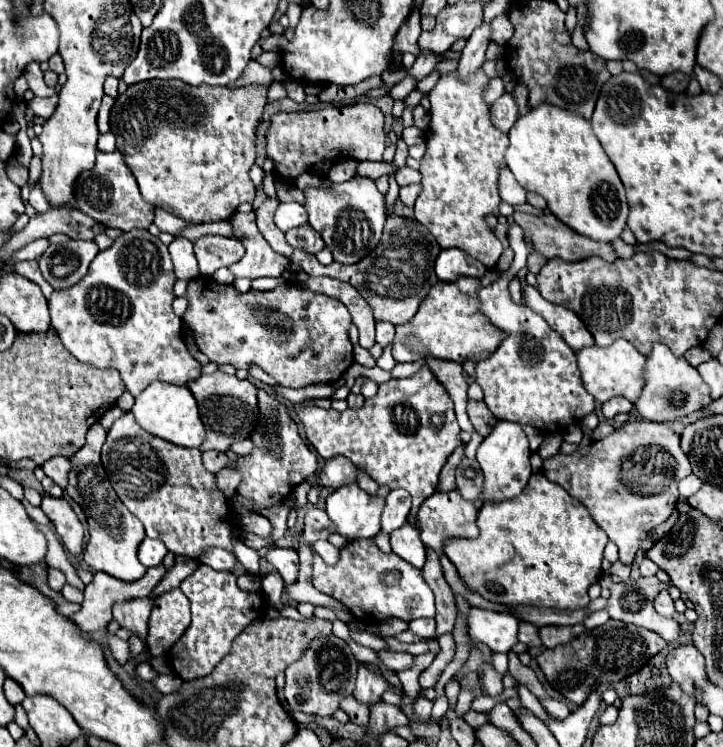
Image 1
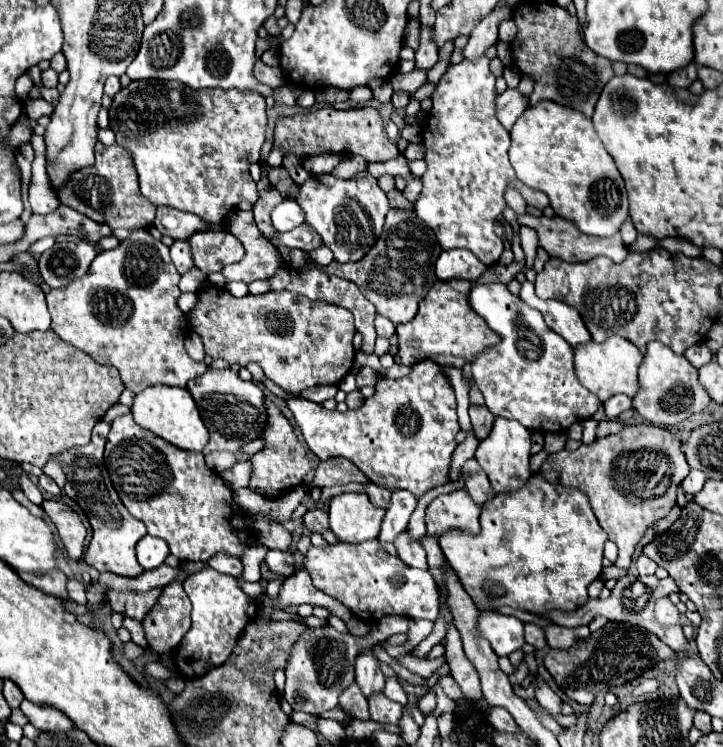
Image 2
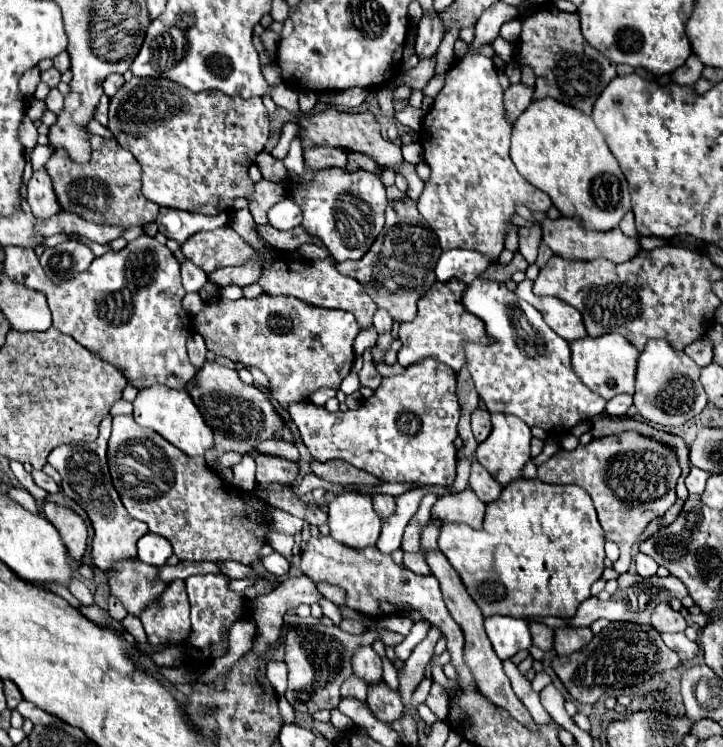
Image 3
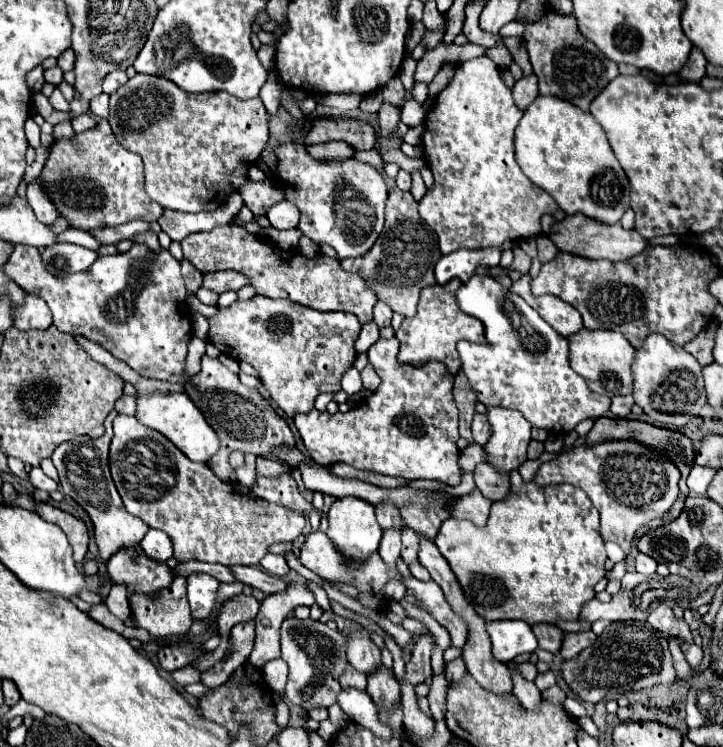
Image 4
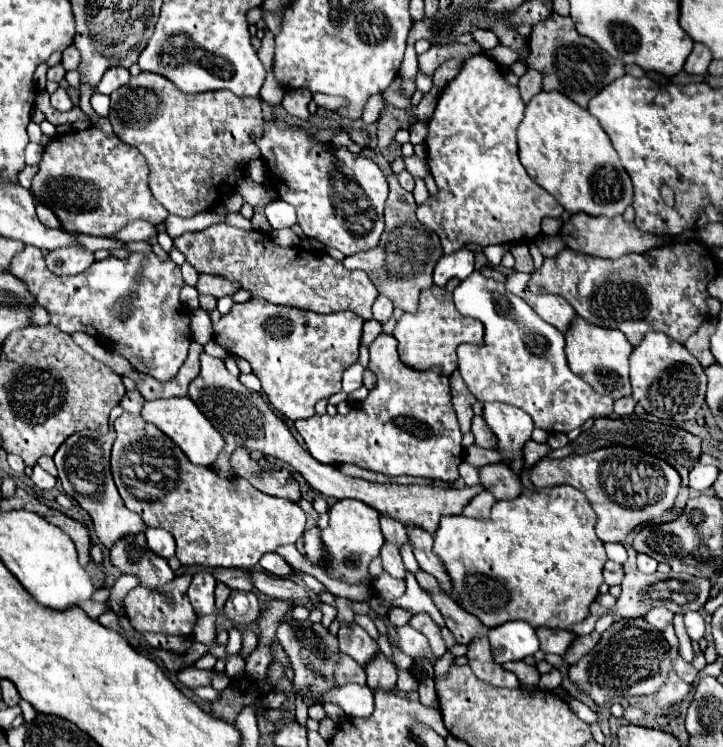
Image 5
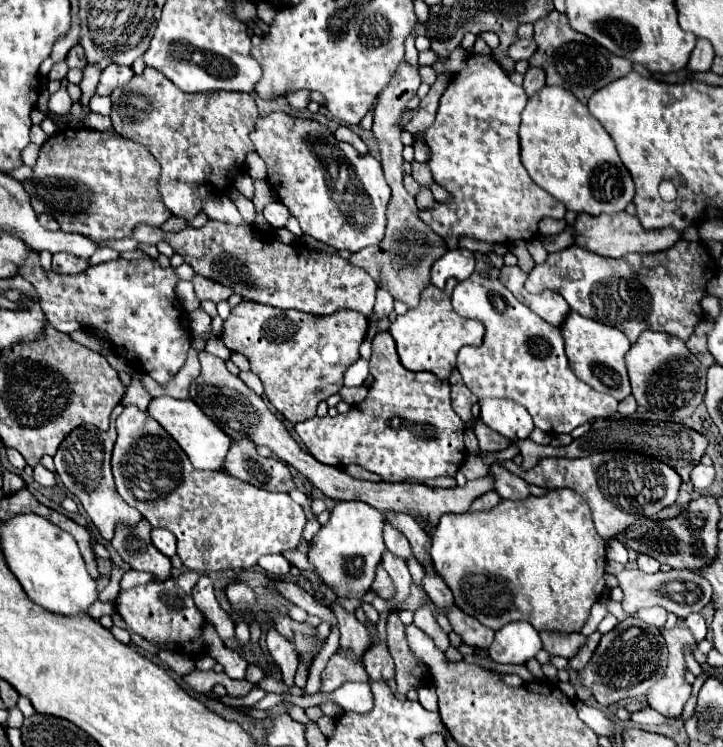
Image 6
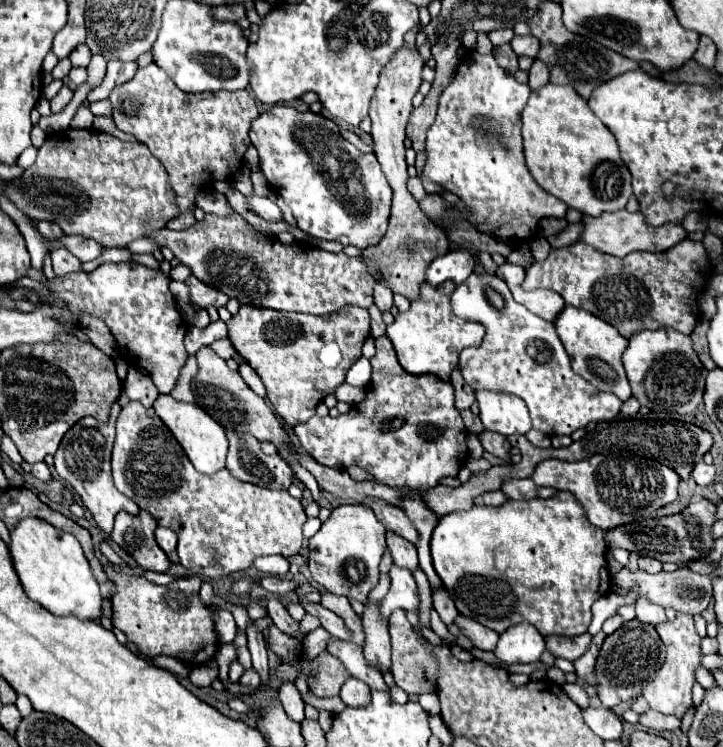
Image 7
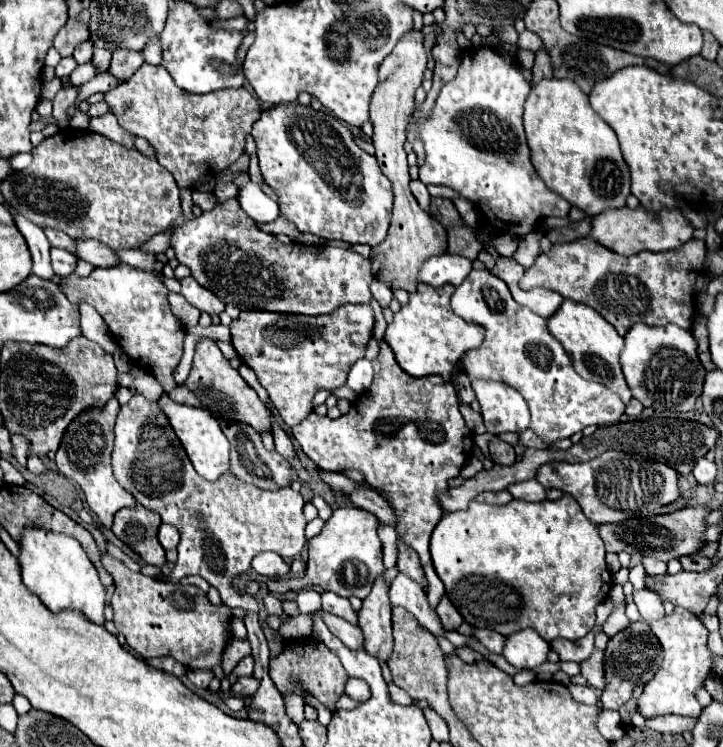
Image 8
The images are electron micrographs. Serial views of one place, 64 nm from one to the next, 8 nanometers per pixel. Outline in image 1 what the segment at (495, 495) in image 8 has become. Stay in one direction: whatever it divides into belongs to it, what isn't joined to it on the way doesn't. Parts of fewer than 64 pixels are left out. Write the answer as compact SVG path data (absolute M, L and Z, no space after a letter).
M458 490L452 492L436 492L432 494L418 510L418 522L420 522L420 538L426 542L426 546L434 548L436 552L442 552L442 542L446 538L476 538L478 526L476 526L478 510L472 502L460 498Z

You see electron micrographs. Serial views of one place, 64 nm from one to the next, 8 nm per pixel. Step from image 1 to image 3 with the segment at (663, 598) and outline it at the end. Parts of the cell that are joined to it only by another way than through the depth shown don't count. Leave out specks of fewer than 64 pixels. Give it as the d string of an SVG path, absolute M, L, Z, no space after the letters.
M660 602L650 620L658 632L684 632L688 628L684 616L680 612L674 612L668 602Z

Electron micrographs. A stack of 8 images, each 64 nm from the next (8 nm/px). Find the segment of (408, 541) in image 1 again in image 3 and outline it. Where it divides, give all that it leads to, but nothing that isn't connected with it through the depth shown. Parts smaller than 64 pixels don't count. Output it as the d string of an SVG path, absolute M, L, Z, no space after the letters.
M416 552L416 554L404 554L404 566L406 566L408 570L412 570L414 574L420 574L420 576L428 576L428 574L430 574L428 564L424 562L422 552Z

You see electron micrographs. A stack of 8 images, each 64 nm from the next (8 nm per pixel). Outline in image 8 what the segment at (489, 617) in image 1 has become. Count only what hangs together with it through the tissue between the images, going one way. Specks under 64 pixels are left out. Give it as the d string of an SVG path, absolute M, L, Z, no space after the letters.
M520 630L516 634L506 636L506 646L504 646L504 658L518 670L534 670L542 666L548 660L550 644L544 642L536 630Z

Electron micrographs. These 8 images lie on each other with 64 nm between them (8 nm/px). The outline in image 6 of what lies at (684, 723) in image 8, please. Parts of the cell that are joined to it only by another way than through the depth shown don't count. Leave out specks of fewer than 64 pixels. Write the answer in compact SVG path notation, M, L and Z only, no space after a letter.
M646 708L646 710L634 712L632 714L632 722L638 724L638 726L646 726L646 724L670 724L670 718L668 716L660 716L652 708Z

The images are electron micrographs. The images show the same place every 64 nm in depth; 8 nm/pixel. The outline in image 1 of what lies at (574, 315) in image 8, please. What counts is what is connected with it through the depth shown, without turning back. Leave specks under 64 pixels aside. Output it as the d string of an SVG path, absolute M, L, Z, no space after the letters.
M618 338L612 346L588 346L584 350L580 350L578 354L578 368L582 372L582 382L584 382L584 388L602 404L614 396L624 396L628 398L630 402L636 402L636 398L640 396L642 392L642 386L644 386L644 378L642 378L642 372L644 372L644 362L646 358L626 340Z

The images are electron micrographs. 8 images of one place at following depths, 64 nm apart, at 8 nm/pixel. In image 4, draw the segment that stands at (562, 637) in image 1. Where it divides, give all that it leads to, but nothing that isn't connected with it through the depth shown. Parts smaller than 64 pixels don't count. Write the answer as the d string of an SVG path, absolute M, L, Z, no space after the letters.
M586 630L586 632L578 632L578 634L566 634L564 636L564 644L562 644L562 650L560 650L560 656L564 660L572 660L576 658L584 648L592 646L592 642L596 642L596 634L592 630Z

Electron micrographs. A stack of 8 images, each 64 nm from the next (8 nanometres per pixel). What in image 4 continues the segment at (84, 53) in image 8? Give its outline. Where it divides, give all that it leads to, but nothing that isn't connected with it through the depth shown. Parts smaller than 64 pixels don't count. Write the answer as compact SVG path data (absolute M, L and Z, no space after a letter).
M68 48L68 50L66 50L64 54L60 54L60 58L58 58L58 66L60 66L64 72L74 70L74 62L76 62L76 54L74 54L72 48Z

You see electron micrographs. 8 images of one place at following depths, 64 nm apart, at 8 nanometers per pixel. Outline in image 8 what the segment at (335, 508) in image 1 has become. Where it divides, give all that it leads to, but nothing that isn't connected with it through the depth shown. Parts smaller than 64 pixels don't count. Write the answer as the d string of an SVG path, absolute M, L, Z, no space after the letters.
M344 506L334 510L330 520L324 524L322 532L308 540L308 568L303 578L288 581L269 580L268 590L272 593L286 593L299 591L302 588L318 588L318 590L332 590L338 596L350 598L358 596L364 600L376 576L382 572L382 544L376 534L378 518L362 508Z

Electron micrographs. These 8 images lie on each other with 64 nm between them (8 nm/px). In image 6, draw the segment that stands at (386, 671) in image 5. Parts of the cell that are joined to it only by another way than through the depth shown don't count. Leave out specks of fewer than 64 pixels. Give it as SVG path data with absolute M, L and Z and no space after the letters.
M368 622L366 626L372 638L372 646L362 656L364 668L374 680L390 680L394 678L394 662L392 662L392 656L388 654L388 646L380 642L380 634L374 622Z

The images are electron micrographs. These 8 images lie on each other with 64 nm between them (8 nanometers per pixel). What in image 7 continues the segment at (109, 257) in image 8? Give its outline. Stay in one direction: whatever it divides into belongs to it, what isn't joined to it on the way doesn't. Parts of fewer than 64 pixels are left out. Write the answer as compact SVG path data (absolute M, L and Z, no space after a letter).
M64 236L56 242L48 242L48 248L50 250L56 250L56 248L66 248L70 250L80 262L90 262L90 260L96 260L102 256L104 252L104 246L100 246L98 242L92 242L90 238L84 238L84 236Z

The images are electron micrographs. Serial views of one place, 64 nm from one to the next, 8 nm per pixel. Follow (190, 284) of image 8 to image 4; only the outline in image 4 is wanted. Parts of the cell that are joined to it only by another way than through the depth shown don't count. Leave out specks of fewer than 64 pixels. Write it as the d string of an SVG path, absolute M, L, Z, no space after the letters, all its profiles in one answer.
M212 272L212 274L204 274L204 280L202 280L202 288L212 290L216 294L222 294L226 290L236 292L246 284L248 284L248 278L244 278L238 272Z

